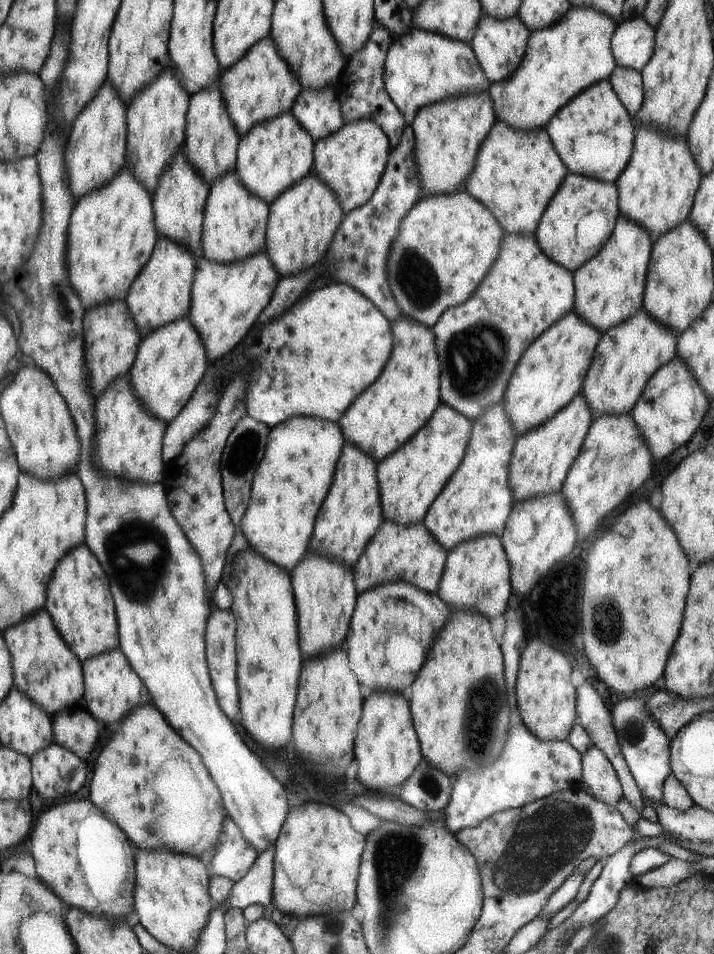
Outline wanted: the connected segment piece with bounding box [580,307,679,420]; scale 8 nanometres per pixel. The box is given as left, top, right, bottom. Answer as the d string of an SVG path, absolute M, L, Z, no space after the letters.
M644 307L601 334L580 392L590 406L592 420L602 414L632 412L648 380L676 356L678 337L672 328L654 320Z

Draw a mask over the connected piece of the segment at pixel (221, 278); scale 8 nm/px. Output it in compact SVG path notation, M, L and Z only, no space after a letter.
M266 251L258 252L242 262L232 264L210 262L204 255L198 260L188 316L192 318L192 324L204 342L209 365L218 362L224 354L232 352L254 326L260 312L268 306L281 276L266 254Z

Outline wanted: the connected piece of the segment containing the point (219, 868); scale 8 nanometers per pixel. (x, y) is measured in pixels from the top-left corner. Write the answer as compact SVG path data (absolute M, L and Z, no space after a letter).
M227 816L210 860L210 876L224 876L235 883L248 874L256 858L256 850L244 840L236 823Z

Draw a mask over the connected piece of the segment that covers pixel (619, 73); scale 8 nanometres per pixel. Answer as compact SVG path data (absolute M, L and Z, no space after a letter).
M616 65L609 79L620 102L625 106L631 118L634 119L634 116L638 114L638 110L640 110L640 106L642 106L645 96L641 72Z

